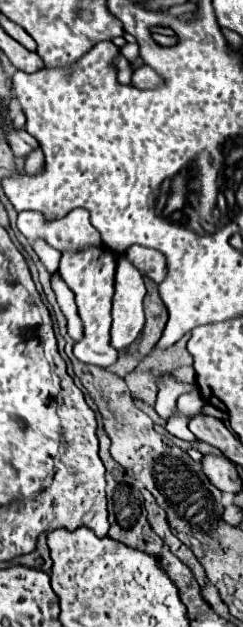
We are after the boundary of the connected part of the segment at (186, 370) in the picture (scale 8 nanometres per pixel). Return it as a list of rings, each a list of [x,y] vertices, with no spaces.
[[[178,367],[178,369],[170,371],[170,375],[182,383],[194,383],[194,369],[192,367]]]

